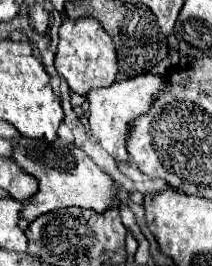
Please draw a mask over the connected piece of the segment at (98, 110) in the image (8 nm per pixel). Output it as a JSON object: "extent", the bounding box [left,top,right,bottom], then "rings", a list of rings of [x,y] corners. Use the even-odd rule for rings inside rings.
{"extent":[88,75,166,163],"rings":[[[140,75],[130,81],[116,81],[112,87],[96,89],[88,93],[90,101],[90,115],[88,115],[88,133],[100,143],[100,147],[116,161],[116,163],[130,163],[132,157],[126,149],[130,123],[142,115],[146,115],[152,107],[152,103],[162,95],[166,87],[166,77],[162,75]]]}

